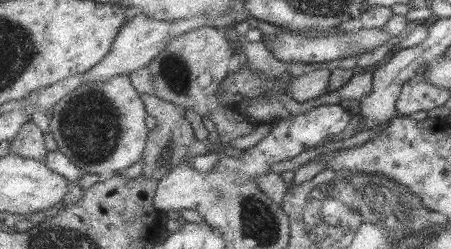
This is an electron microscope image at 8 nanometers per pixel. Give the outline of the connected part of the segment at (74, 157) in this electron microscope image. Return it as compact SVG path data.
M116 75L104 83L86 82L69 95L66 95L54 108L50 120L50 129L53 132L58 150L64 152L84 173L102 173L106 169L116 172L132 167L143 159L149 135L152 130L146 125L146 105L142 101L142 93L126 75Z

